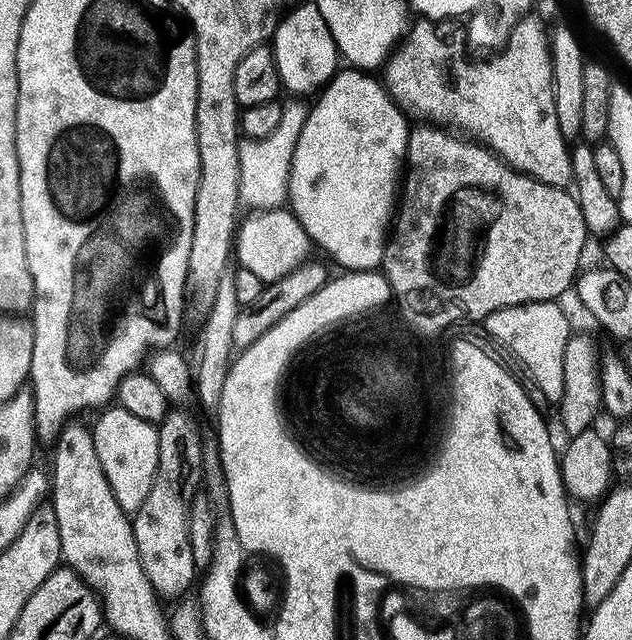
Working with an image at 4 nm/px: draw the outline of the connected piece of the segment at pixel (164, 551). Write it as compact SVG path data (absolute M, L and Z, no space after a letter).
M170 410L157 427L159 461L155 469L155 481L151 481L151 493L147 501L132 512L135 549L139 549L139 561L147 581L165 601L177 601L198 578L199 570L193 556L193 543L189 539L189 516L193 510L193 498L203 487L205 466L201 460L205 447L197 423L185 411Z

